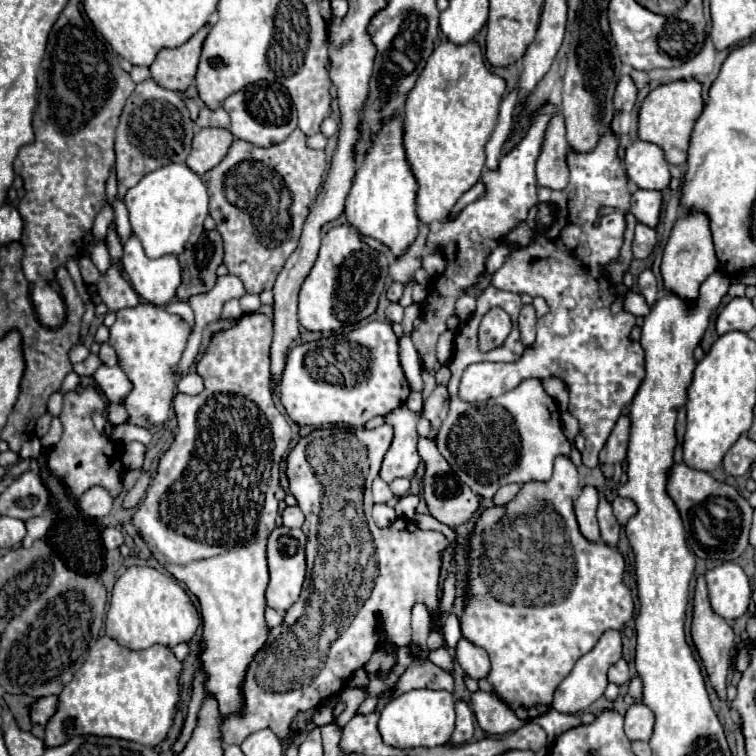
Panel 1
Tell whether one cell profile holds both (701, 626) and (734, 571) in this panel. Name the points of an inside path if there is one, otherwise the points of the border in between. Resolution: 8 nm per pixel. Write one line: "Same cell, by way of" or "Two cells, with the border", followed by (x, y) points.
Two cells, with the border (704, 575), (711, 608), (719, 616), (725, 618), (728, 623), (733, 624)

